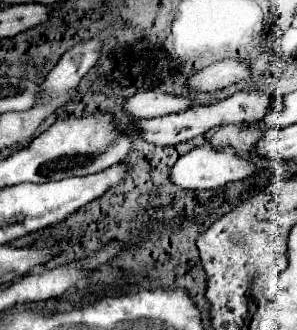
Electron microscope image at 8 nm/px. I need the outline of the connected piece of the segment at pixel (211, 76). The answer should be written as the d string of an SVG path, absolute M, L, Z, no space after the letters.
M230 58L230 60L222 60L222 62L216 62L216 64L200 70L198 74L194 74L190 78L188 84L202 92L216 92L216 90L222 90L240 80L248 80L250 76L254 76L254 72L248 64Z

